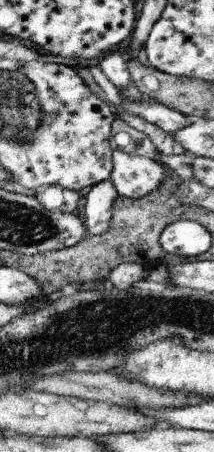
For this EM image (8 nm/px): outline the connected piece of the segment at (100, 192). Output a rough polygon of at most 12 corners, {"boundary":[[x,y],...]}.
{"boundary":[[111,179],[91,187],[84,197],[90,236],[110,227],[118,193]]}

